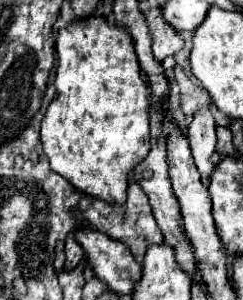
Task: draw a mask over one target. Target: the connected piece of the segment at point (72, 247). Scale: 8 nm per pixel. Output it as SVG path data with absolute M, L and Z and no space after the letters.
M70 233L66 237L66 265L64 265L64 269L70 271L70 267L76 267L82 259L84 259L84 251L82 251L80 243L74 239L74 235Z

